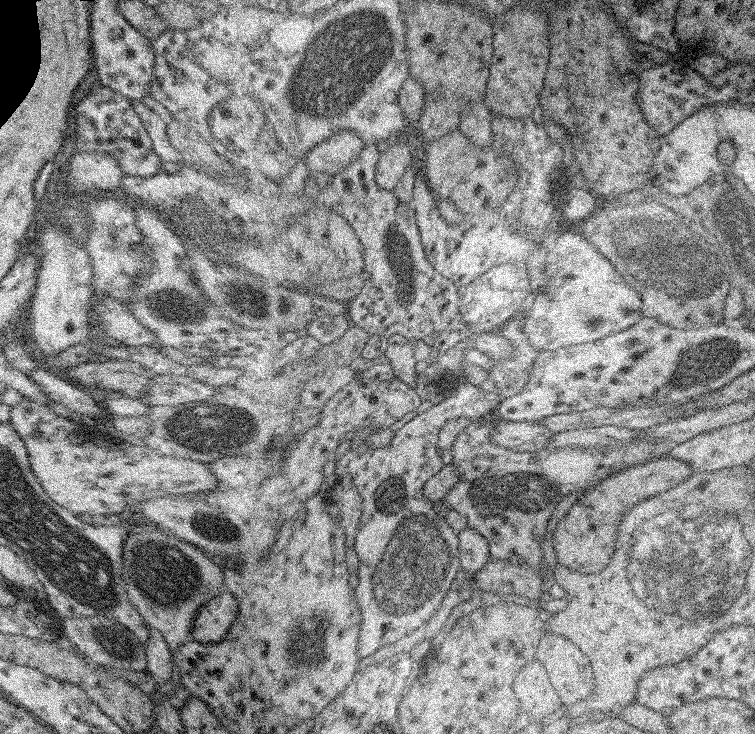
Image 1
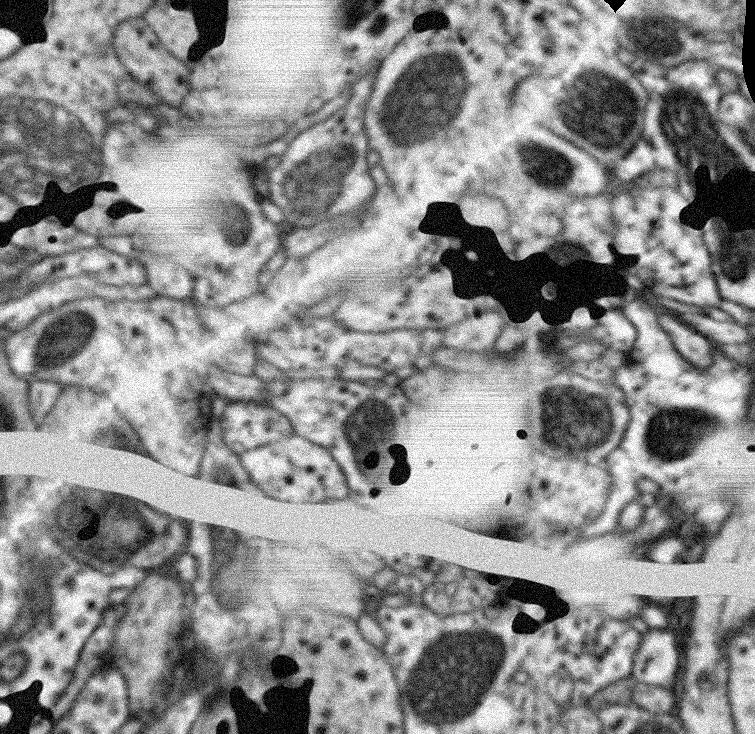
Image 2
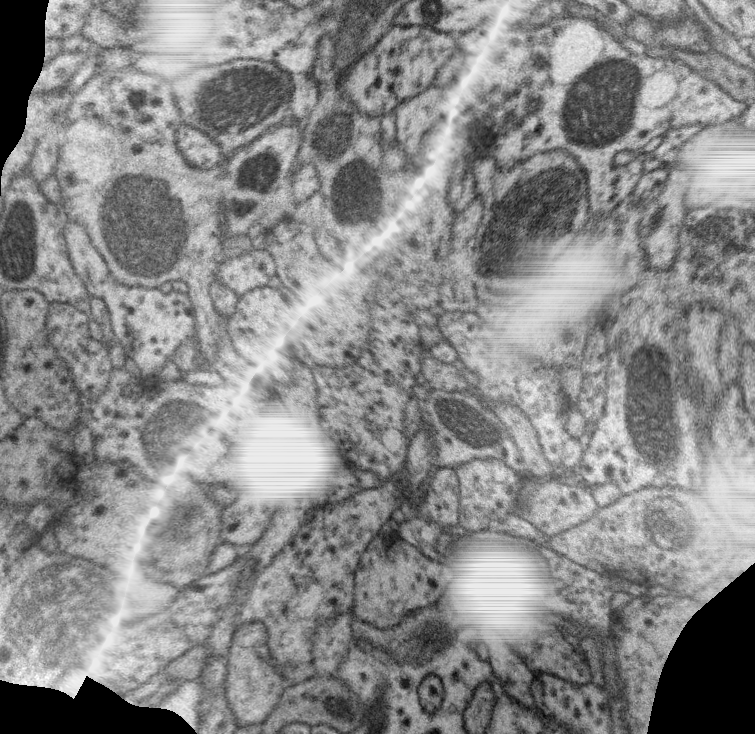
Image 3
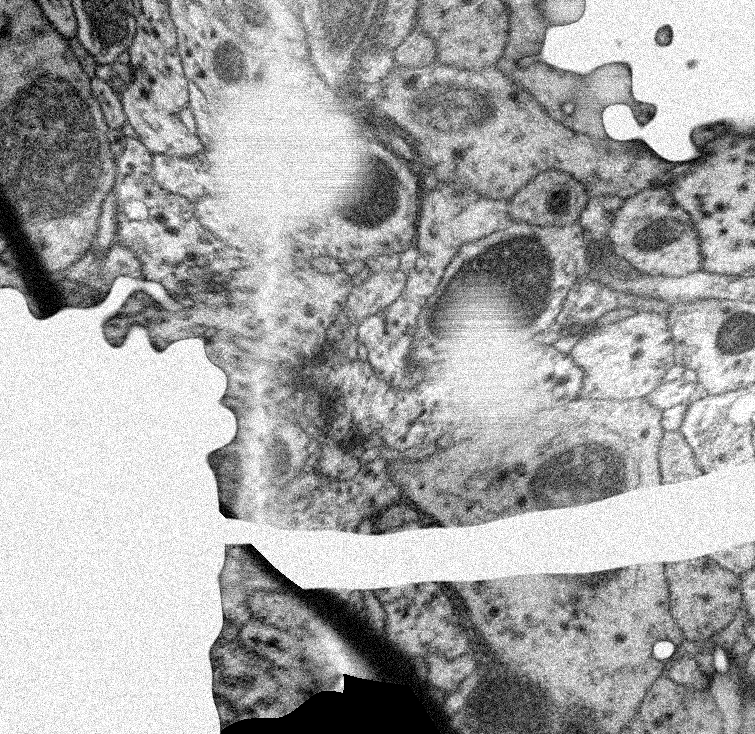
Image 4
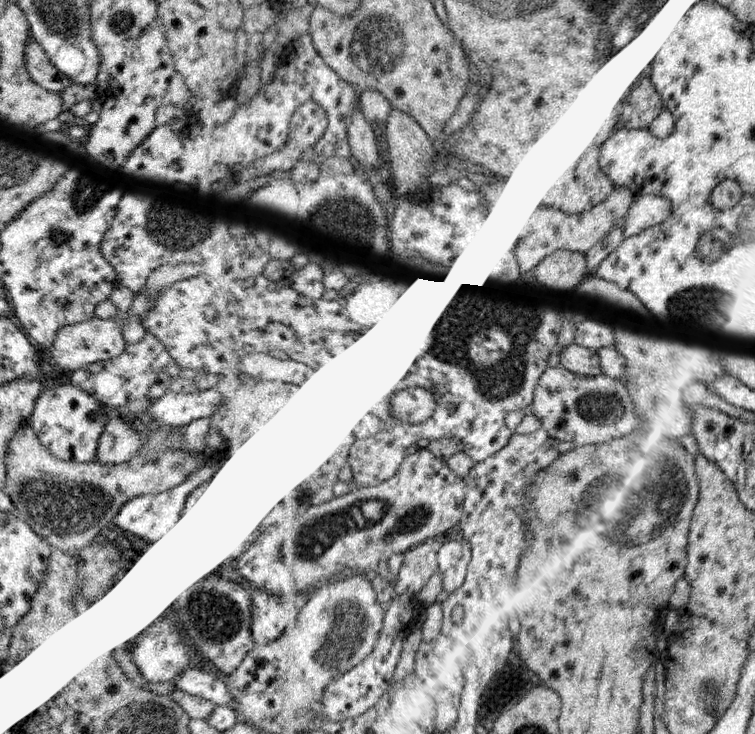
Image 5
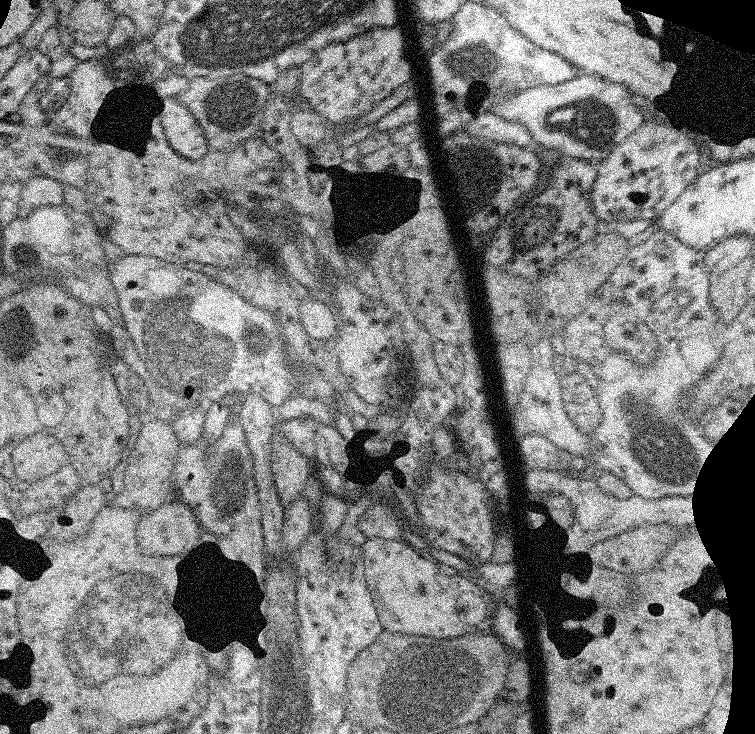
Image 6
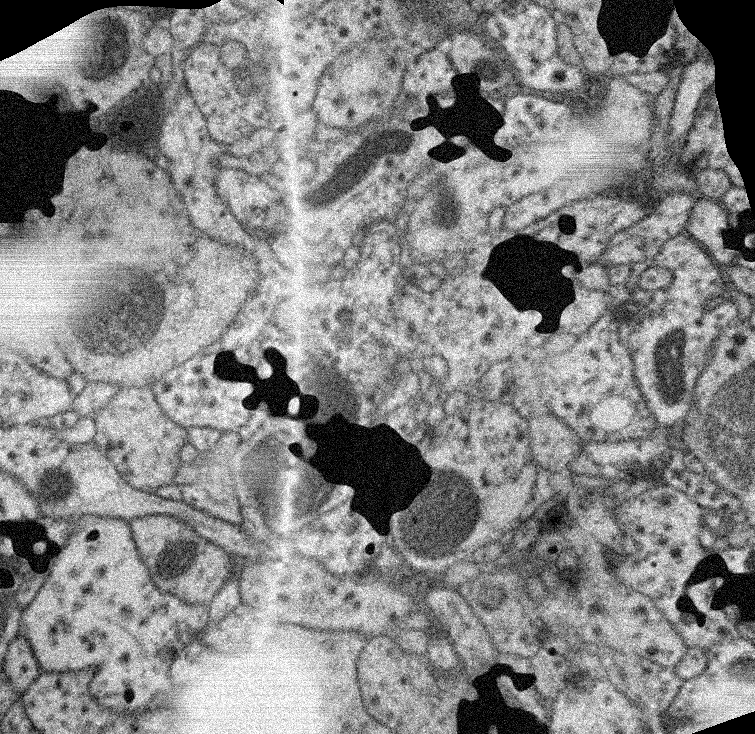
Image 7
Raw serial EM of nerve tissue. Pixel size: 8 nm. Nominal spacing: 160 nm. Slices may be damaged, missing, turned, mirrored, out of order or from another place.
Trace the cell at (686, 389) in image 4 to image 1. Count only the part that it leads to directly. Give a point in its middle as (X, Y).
(528, 437)

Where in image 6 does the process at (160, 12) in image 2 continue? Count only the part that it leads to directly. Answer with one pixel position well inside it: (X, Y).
(34, 458)

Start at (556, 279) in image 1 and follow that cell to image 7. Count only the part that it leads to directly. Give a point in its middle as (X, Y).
(176, 561)

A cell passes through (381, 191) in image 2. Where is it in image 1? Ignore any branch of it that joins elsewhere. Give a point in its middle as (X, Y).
(344, 502)

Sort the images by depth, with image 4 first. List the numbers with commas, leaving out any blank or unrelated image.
4, 7, 5, 3, 2, 1, 6

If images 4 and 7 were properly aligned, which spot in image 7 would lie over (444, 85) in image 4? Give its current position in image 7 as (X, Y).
(387, 625)

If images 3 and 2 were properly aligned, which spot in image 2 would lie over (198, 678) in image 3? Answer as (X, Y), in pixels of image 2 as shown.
(5, 272)

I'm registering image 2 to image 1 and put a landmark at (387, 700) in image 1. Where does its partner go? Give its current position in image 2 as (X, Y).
(341, 57)

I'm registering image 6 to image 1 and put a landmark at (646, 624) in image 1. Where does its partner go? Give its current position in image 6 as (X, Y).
(70, 576)

